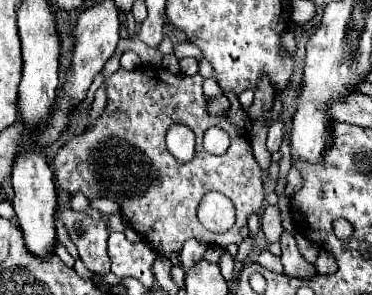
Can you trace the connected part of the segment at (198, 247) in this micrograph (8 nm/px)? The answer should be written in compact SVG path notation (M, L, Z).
M195 239L187 240L180 252L183 270L187 272L189 268L202 260L207 248L208 245L198 242Z

